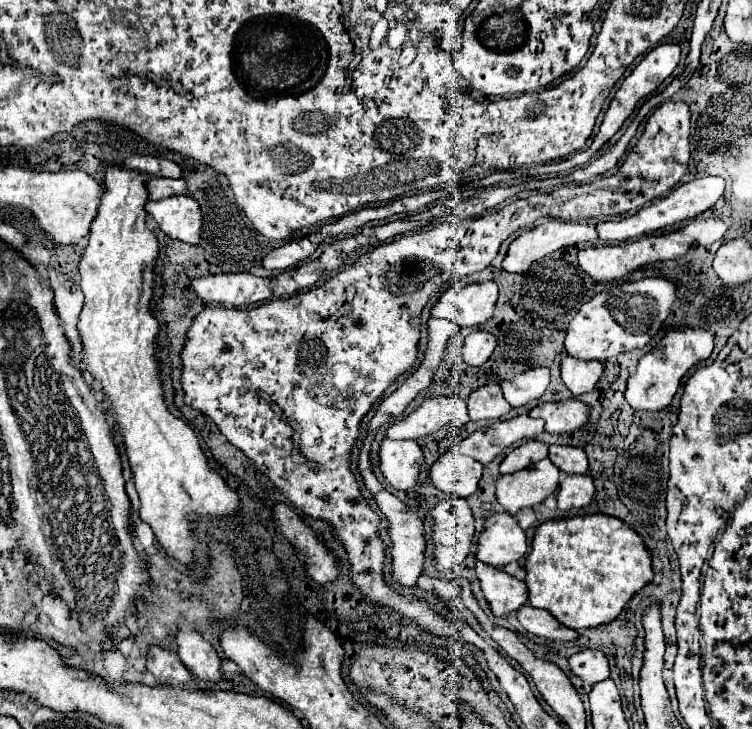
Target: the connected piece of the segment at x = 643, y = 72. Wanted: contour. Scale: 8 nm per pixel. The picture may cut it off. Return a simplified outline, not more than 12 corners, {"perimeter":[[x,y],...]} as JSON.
{"perimeter":[[660,44],[612,98],[588,150],[564,160],[584,166],[620,130],[636,104],[674,72],[680,46]]}

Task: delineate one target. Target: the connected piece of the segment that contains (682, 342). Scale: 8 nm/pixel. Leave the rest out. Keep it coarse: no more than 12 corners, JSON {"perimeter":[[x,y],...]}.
{"perimeter":[[702,328],[670,330],[628,378],[634,410],[670,406],[682,376],[712,354]]}

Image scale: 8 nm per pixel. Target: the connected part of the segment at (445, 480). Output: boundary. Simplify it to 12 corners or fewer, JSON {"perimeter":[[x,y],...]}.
{"perimeter":[[458,450],[430,468],[432,484],[456,498],[478,490],[482,464]]}

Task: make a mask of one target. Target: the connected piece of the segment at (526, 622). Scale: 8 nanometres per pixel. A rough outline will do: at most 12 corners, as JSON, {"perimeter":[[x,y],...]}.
{"perimeter":[[522,606],[526,632],[548,640],[576,640],[578,632],[558,624],[542,608]]}

